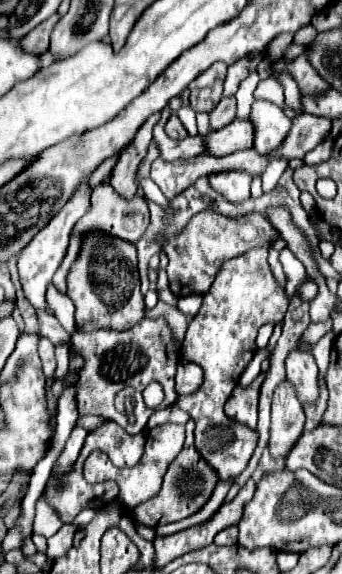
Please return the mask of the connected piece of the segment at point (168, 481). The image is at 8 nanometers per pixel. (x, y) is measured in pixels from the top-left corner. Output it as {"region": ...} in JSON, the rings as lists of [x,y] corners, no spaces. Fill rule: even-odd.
{"region":[[[188,419],[184,449],[174,459],[174,463],[168,467],[168,473],[164,475],[164,483],[162,483],[160,493],[156,497],[140,503],[134,509],[136,519],[148,527],[158,527],[164,523],[180,521],[180,519],[196,513],[210,499],[216,483],[218,483],[218,475],[214,475],[214,471],[210,471],[210,465],[194,449],[194,419]]]}

